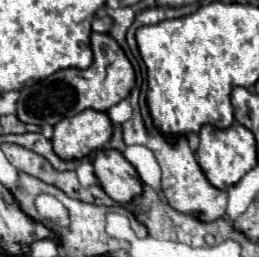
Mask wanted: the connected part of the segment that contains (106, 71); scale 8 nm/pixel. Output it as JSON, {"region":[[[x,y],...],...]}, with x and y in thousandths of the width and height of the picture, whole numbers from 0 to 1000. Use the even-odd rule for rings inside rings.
{"region":[[[359,125],[351,195],[359,195],[359,249],[336,272],[228,272],[135,335],[89,342],[66,389],[66,459],[97,482],[212,490],[228,467],[282,459],[290,444],[336,420],[413,436],[452,397],[483,389],[506,342],[521,335],[521,280],[467,179],[421,132]]]}

